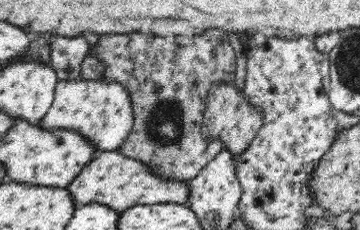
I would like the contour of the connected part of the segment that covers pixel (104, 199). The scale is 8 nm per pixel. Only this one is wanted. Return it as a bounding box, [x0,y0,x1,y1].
[68,151,188,213]

